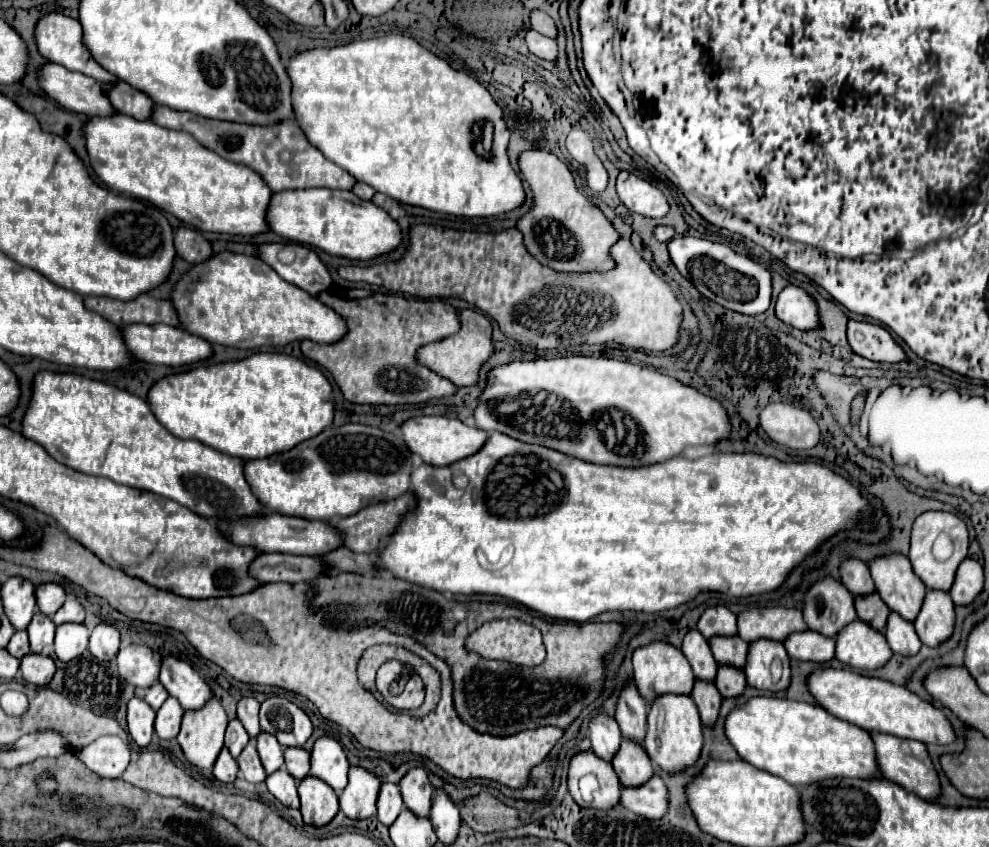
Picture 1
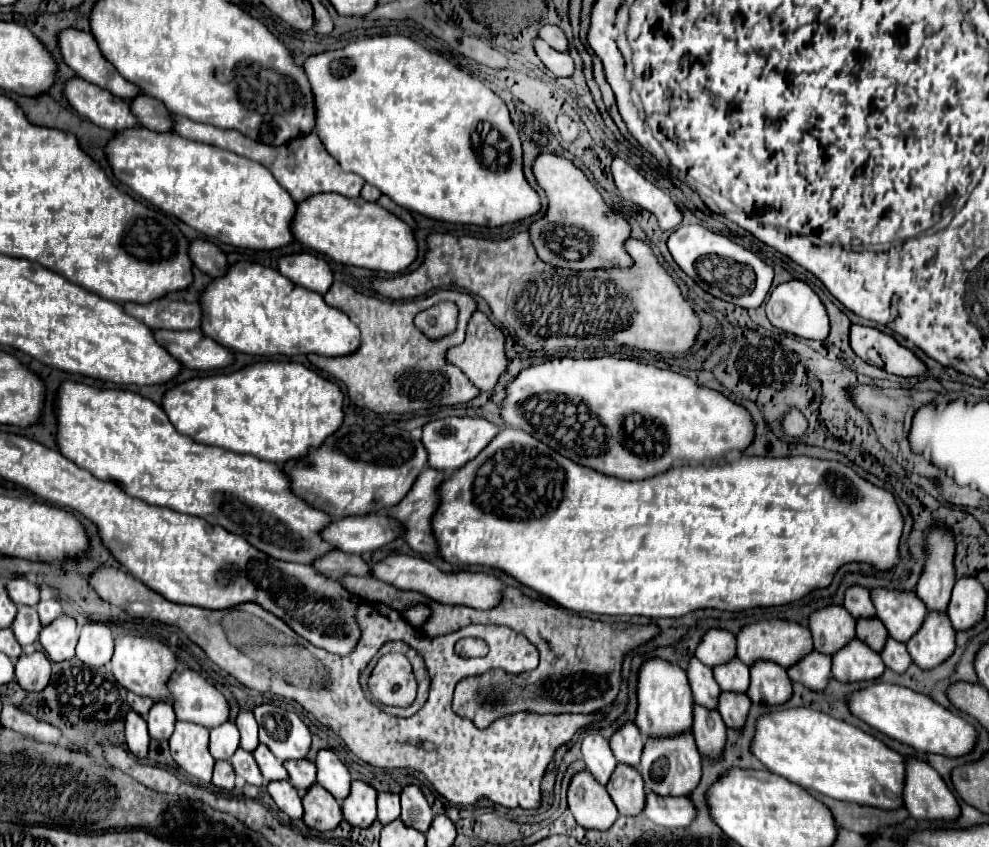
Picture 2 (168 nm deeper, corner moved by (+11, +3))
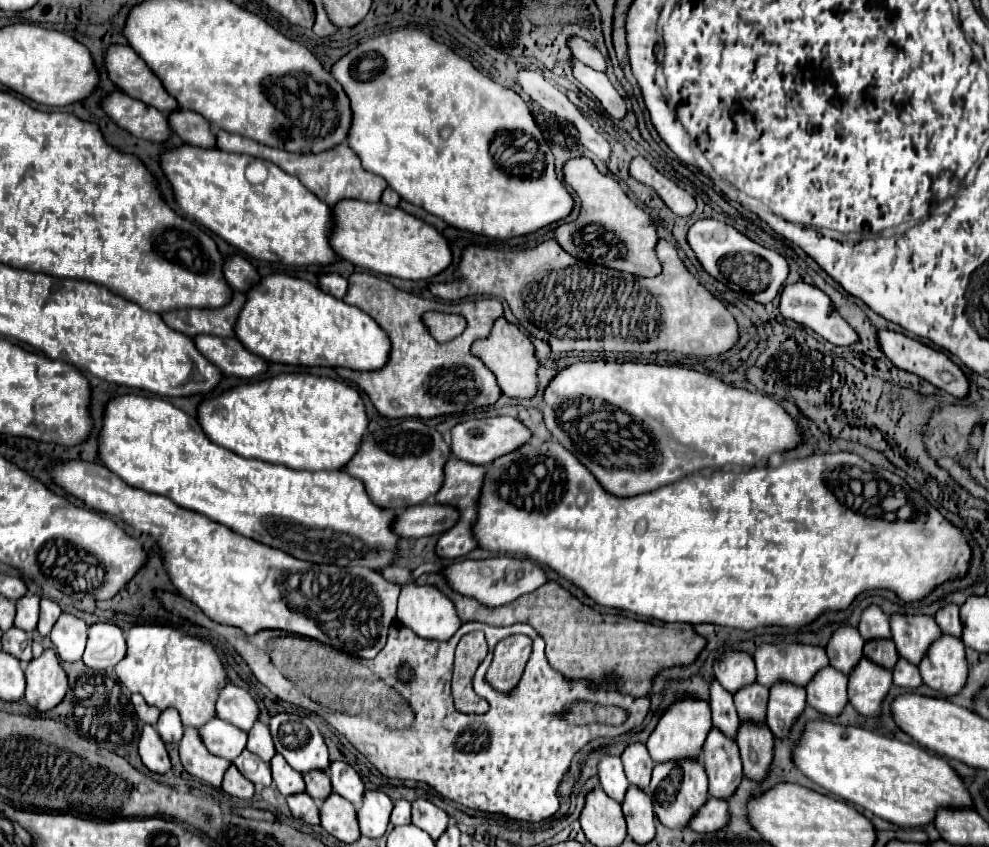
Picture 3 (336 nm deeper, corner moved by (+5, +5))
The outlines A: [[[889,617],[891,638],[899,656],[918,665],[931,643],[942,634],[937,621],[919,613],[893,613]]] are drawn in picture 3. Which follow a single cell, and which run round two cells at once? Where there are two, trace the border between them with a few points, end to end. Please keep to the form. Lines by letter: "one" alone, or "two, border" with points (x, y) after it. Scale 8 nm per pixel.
A: one

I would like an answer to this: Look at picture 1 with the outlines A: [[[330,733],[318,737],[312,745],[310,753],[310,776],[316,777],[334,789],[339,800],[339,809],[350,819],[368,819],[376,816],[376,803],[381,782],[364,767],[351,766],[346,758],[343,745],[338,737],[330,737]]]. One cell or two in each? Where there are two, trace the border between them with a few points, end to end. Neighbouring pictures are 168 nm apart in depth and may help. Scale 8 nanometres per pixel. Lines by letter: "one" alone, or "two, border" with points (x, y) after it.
A: two, border (351, 766), (346, 773), (347, 782), (337, 794)

